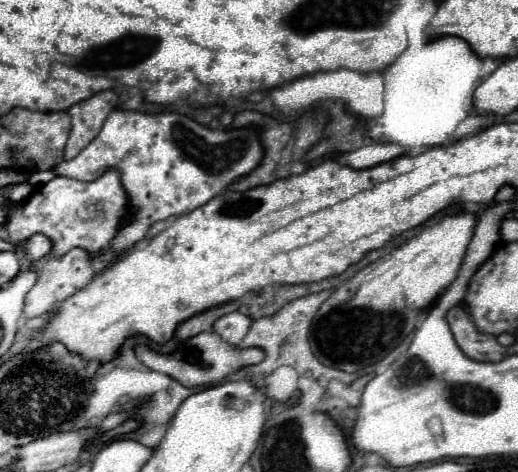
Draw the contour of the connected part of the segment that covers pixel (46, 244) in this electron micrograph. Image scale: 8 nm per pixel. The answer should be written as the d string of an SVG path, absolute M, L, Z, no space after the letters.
M36 234L36 236L32 236L26 244L22 244L22 248L26 250L26 252L24 252L26 260L32 262L32 260L38 260L38 258L44 258L46 254L50 254L52 242L50 242L46 236Z

